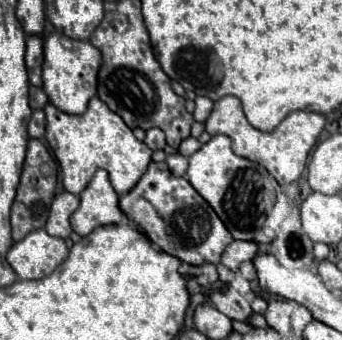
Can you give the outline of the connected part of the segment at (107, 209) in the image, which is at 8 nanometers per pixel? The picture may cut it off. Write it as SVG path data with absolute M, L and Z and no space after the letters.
M97 170L89 186L79 194L79 208L71 216L71 228L79 236L91 234L99 226L129 224L127 214L119 208L119 196L109 182L105 170Z

